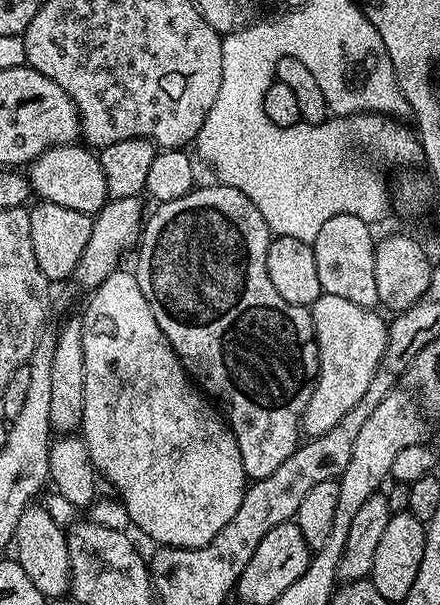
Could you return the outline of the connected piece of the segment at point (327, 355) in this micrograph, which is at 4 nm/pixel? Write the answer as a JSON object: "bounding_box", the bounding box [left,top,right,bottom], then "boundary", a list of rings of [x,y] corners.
{"bounding_box":[301,293,388,436],"boundary":[[[325,293],[309,309],[319,344],[319,379],[309,404],[305,404],[301,430],[304,435],[314,436],[329,432],[365,396],[365,388],[369,388],[369,380],[373,380],[373,372],[387,347],[388,323],[385,318],[383,322],[384,315],[378,309]]]}

